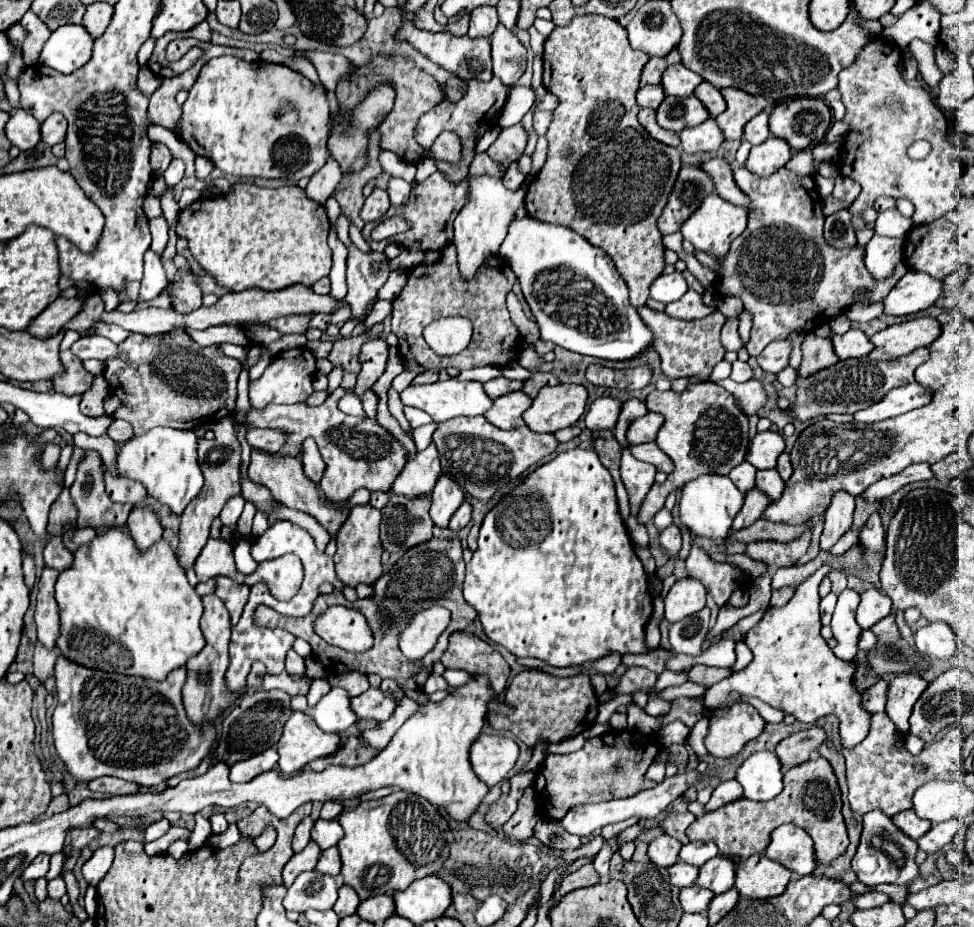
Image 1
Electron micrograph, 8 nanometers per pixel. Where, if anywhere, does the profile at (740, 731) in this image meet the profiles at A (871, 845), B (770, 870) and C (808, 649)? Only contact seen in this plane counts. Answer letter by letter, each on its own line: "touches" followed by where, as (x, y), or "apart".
A: apart
B: apart
C: touches (728, 706)

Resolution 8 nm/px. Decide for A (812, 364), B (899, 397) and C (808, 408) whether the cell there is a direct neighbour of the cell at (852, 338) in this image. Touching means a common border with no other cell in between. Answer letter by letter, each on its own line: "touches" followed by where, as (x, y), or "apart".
A: touches (833, 349)
B: apart
C: touches (853, 357)

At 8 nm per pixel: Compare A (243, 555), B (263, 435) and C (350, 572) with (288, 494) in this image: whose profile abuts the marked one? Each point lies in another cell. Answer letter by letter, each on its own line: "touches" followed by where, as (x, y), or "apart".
A: apart
B: touches (265, 451)
C: touches (343, 522)

